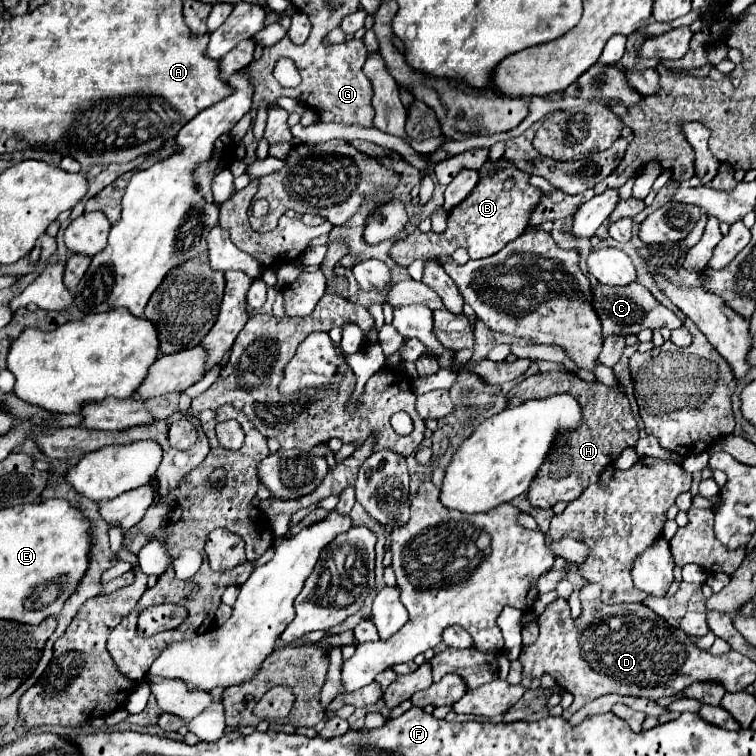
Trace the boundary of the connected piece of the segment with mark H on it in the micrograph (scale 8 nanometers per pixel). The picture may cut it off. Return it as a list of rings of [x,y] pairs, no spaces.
[[[571,371],[535,373],[513,387],[509,405],[517,405],[533,397],[547,397],[553,393],[571,393],[573,397],[577,397],[577,401],[581,401],[587,429],[583,429],[581,425],[581,429],[569,433],[569,437],[561,439],[561,443],[557,443],[557,449],[553,449],[553,453],[549,455],[549,461],[545,461],[545,469],[541,469],[537,481],[533,481],[533,487],[529,487],[527,493],[527,499],[535,507],[553,507],[557,501],[567,503],[577,499],[591,483],[597,483],[601,471],[611,465],[625,447],[635,447],[639,439],[639,427],[635,417],[631,415],[629,399],[621,383],[607,387],[599,379],[585,381]]]

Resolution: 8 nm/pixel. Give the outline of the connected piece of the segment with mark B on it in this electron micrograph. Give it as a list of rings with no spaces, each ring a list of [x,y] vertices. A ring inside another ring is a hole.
[[[501,157],[499,161],[487,161],[479,169],[479,183],[475,185],[471,195],[449,211],[447,229],[441,235],[435,233],[435,231],[423,233],[419,229],[415,229],[413,233],[409,233],[407,237],[399,239],[393,245],[391,257],[399,265],[407,267],[415,259],[425,261],[425,259],[431,259],[431,257],[453,255],[453,251],[459,249],[459,247],[465,247],[469,251],[471,259],[483,259],[483,257],[495,255],[499,249],[503,249],[509,241],[517,239],[527,229],[531,213],[535,211],[537,203],[543,197],[543,193],[537,187],[529,185],[529,177],[531,175],[517,169],[505,157]],[[511,175],[517,179],[517,189],[513,191],[513,195],[505,193],[505,189],[503,189],[503,181]]]

